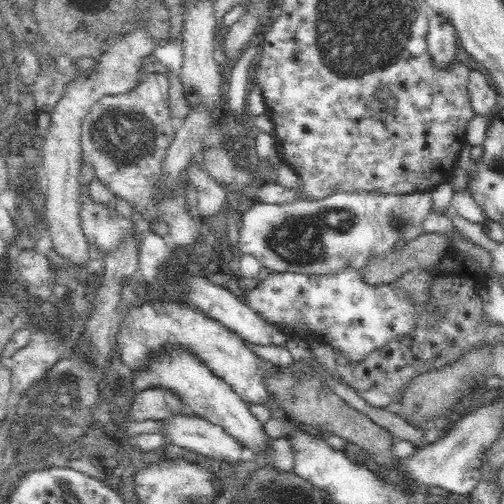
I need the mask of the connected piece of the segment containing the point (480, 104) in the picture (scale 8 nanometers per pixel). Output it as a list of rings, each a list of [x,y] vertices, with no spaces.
[[[470,69],[468,90],[471,105],[475,114],[491,118],[501,106],[501,96],[490,86],[484,74]]]

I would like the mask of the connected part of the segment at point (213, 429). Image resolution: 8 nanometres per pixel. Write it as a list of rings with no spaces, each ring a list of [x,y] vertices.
[[[174,414],[166,420],[160,420],[167,428],[166,441],[198,452],[208,452],[212,458],[242,461],[242,447],[220,425],[212,424],[208,419],[194,414]]]

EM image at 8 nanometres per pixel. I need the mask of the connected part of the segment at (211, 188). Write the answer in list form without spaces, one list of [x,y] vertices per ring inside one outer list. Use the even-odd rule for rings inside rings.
[[[195,162],[186,166],[186,172],[197,190],[199,214],[204,218],[218,216],[226,208],[226,192],[229,188],[210,178],[204,166]]]

